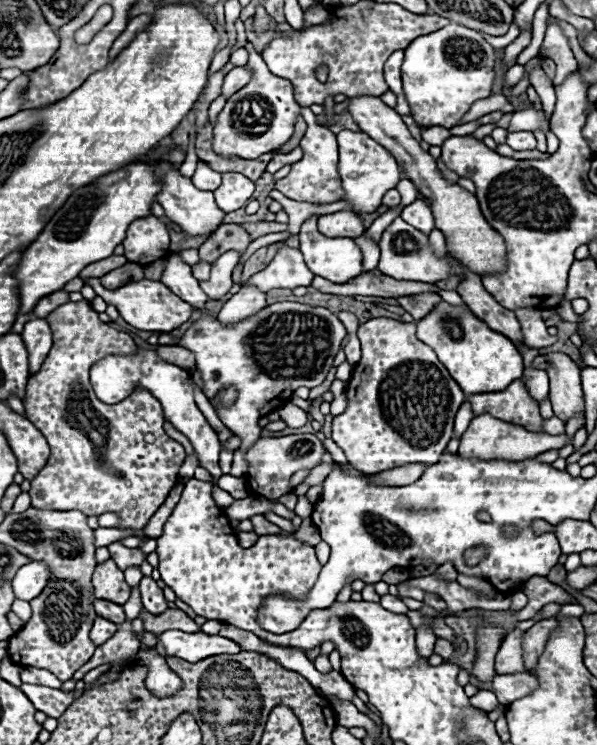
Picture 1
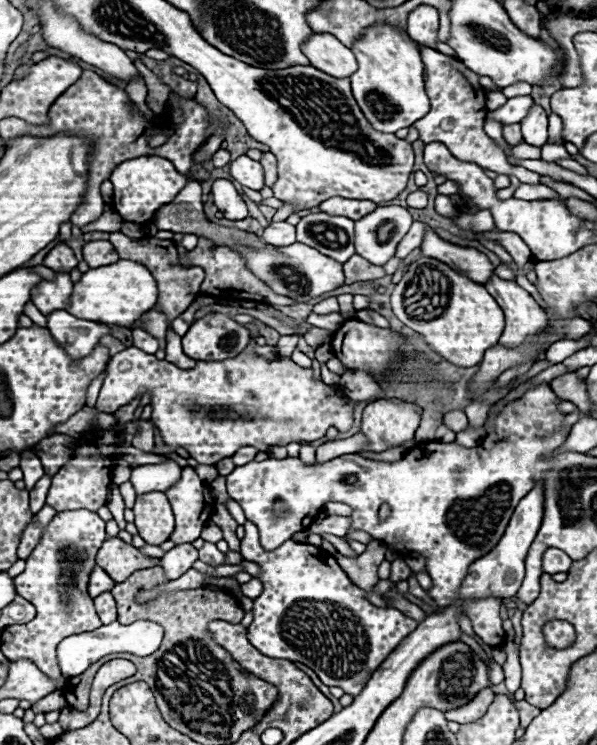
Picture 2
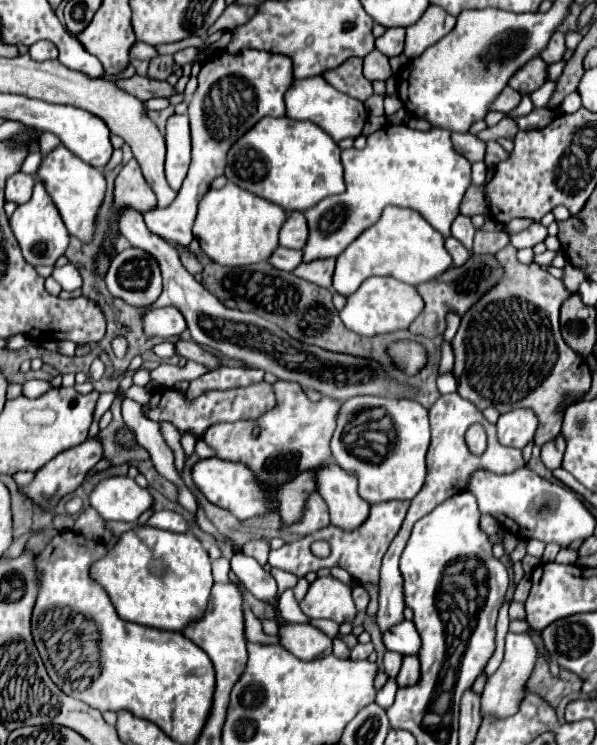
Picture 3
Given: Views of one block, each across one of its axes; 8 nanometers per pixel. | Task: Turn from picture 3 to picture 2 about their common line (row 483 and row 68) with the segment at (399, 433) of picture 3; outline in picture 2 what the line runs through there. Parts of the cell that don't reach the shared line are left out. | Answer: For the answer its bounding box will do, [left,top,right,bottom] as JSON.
[350,22,430,132]

